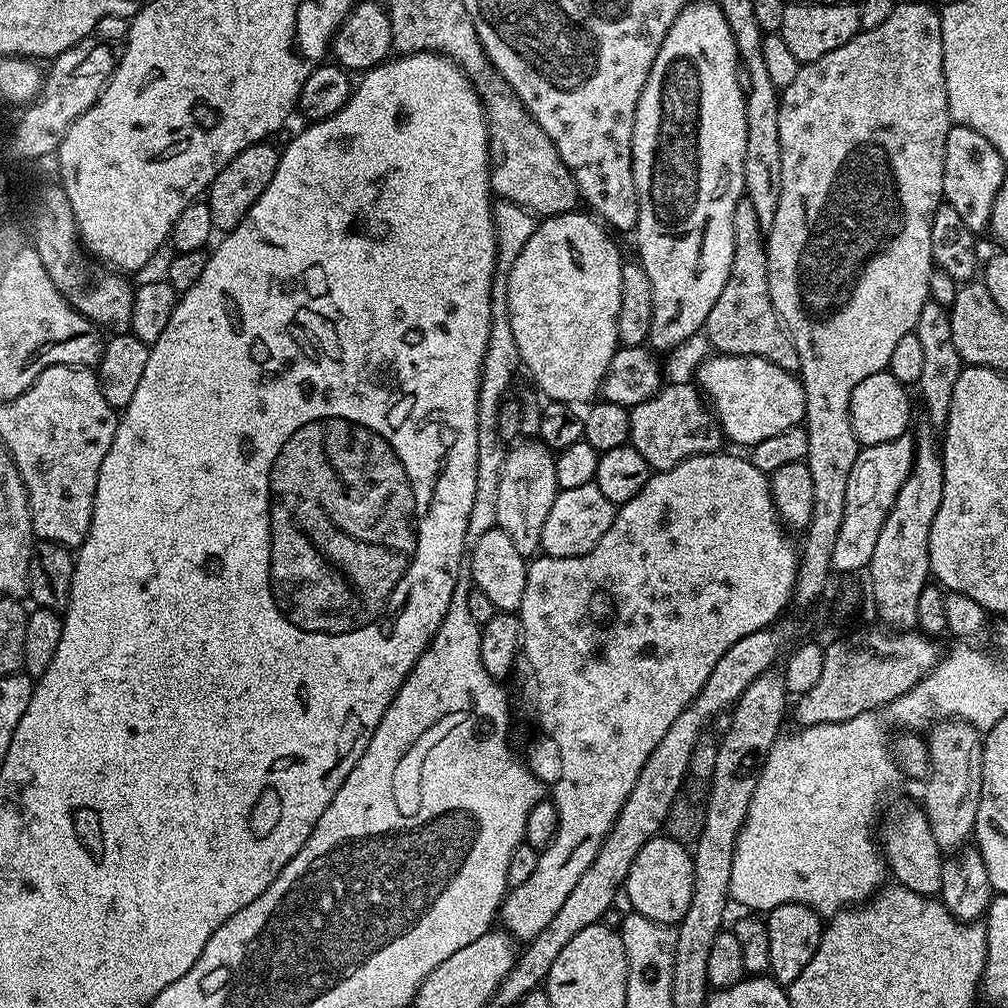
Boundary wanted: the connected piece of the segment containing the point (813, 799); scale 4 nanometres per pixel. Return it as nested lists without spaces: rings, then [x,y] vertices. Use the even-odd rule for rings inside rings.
[[[863,712],[846,722],[833,724],[809,724],[801,727],[800,732],[793,736],[781,735],[780,739],[772,743],[770,754],[766,757],[760,769],[758,786],[754,790],[754,798],[748,803],[748,813],[744,819],[742,830],[736,836],[736,849],[734,850],[734,866],[730,866],[729,897],[736,900],[752,914],[767,914],[783,904],[804,904],[812,908],[821,918],[831,918],[842,908],[863,904],[865,899],[871,897],[885,883],[886,861],[882,855],[881,845],[872,837],[872,823],[876,820],[876,811],[884,804],[884,795],[902,780],[902,773],[896,766],[896,758],[890,747],[890,736],[880,725],[879,715],[876,712]]]

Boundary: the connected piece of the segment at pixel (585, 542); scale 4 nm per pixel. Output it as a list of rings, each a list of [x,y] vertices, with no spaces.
[[[595,482],[557,492],[554,498],[554,506],[550,506],[550,514],[546,518],[546,523],[542,525],[542,542],[540,546],[543,555],[553,556],[554,558],[574,558],[594,550],[594,546],[598,546],[602,534],[606,534],[606,530],[610,530],[610,526],[616,517],[616,510],[617,505],[612,504],[610,498],[606,498],[606,494],[602,494],[602,490],[598,490]]]

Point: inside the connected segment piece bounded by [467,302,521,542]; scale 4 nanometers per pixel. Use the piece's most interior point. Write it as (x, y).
(501, 359)

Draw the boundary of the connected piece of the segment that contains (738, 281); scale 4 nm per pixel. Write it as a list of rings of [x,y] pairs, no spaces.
[[[747,198],[734,206],[734,262],[730,278],[726,278],[726,286],[722,286],[722,294],[718,294],[718,302],[714,302],[702,332],[708,335],[717,353],[766,358],[766,362],[774,362],[782,370],[799,373],[798,350],[794,350],[794,342],[770,298],[766,229],[758,222],[758,213]]]

